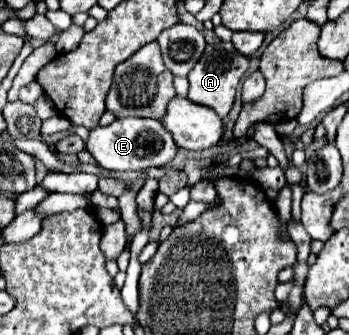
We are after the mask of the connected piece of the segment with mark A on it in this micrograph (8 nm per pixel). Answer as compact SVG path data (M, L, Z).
M220 41L214 45L206 45L202 57L198 59L198 63L194 65L194 69L188 75L188 79L190 79L188 99L192 103L206 105L206 107L214 109L216 115L224 119L228 115L228 111L232 109L234 97L236 97L236 87L246 71L248 71L248 59L242 53L238 53L232 43Z

